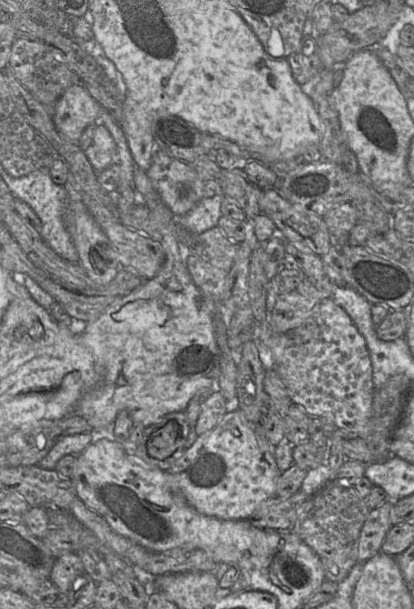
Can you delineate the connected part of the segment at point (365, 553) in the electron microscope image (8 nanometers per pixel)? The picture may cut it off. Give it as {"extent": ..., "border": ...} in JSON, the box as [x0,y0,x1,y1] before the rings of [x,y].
{"extent":[358,501,393,563],"border":[[[386,501],[369,511],[358,539],[358,562],[365,563],[381,552],[384,539],[393,527],[390,519],[393,503]]]}

